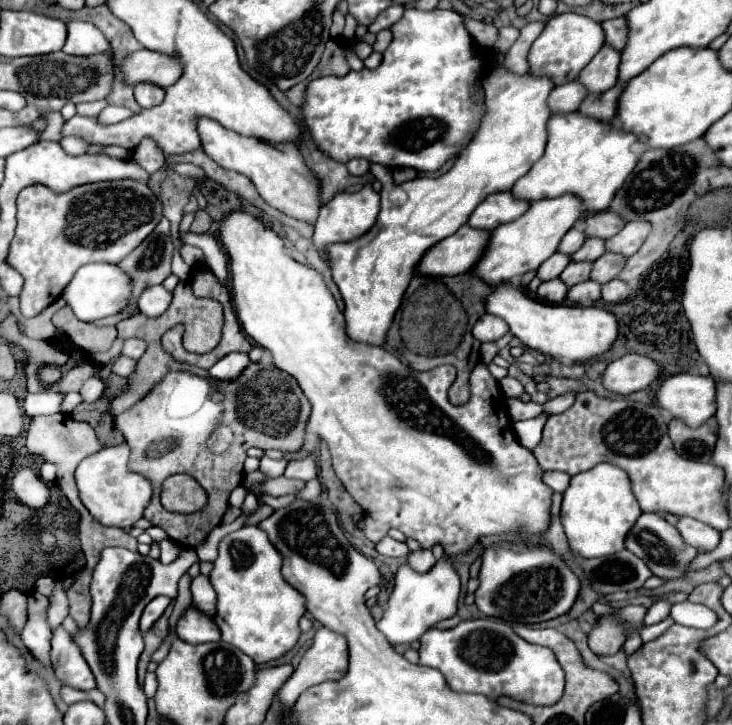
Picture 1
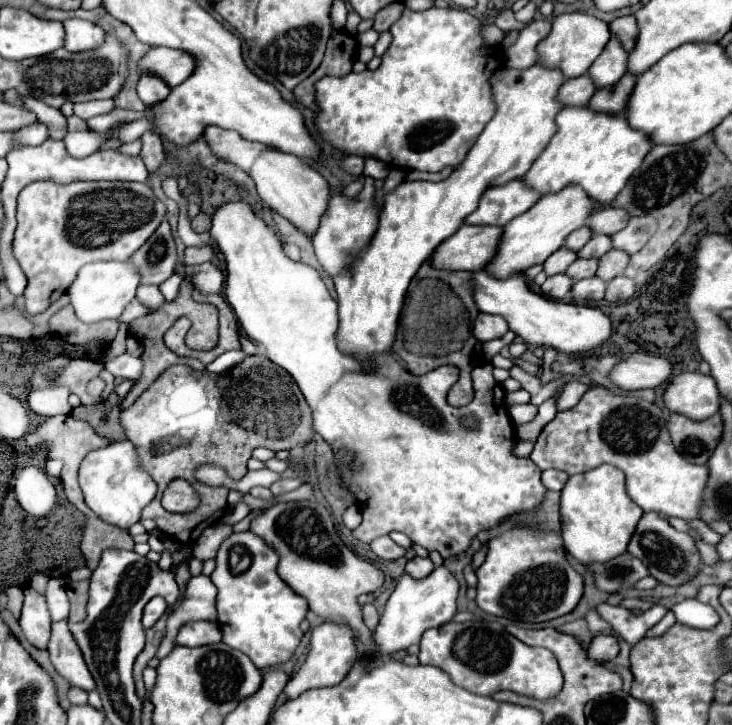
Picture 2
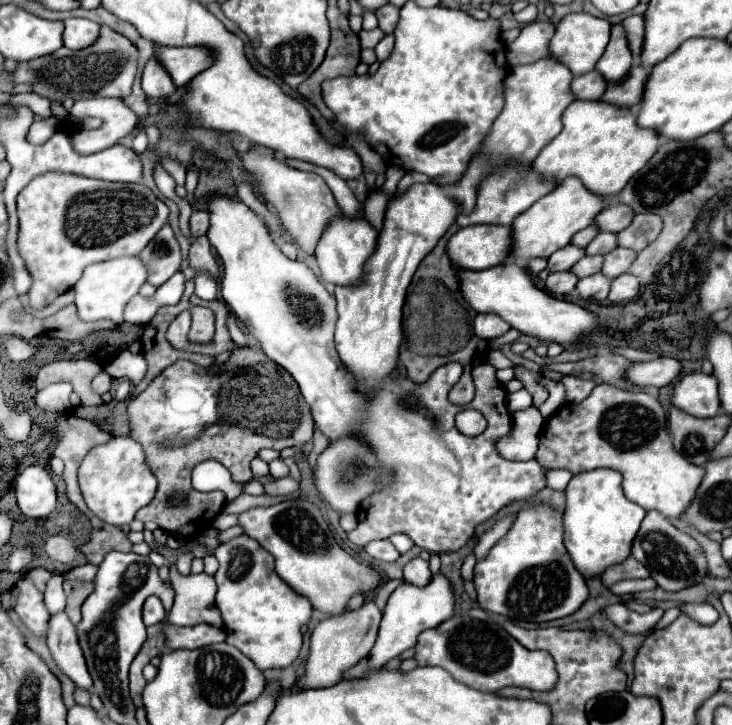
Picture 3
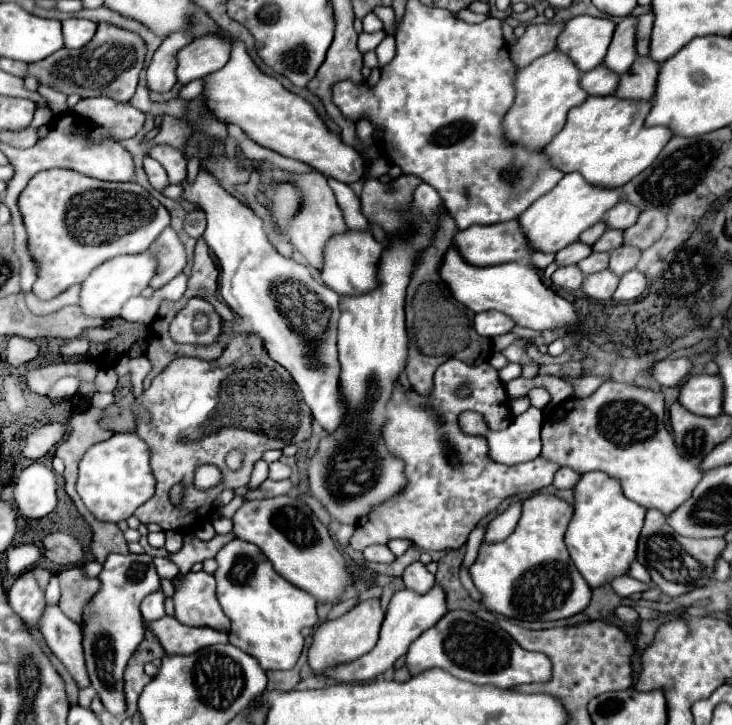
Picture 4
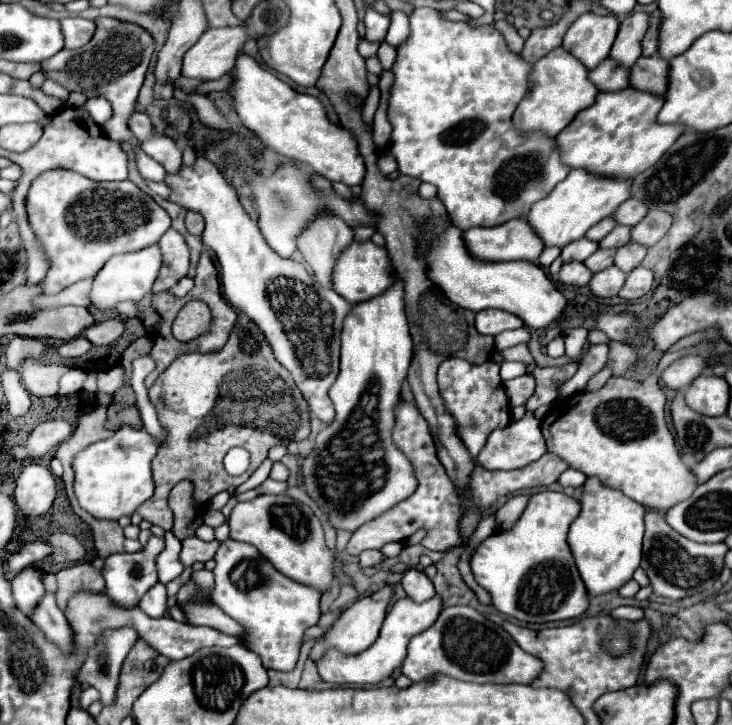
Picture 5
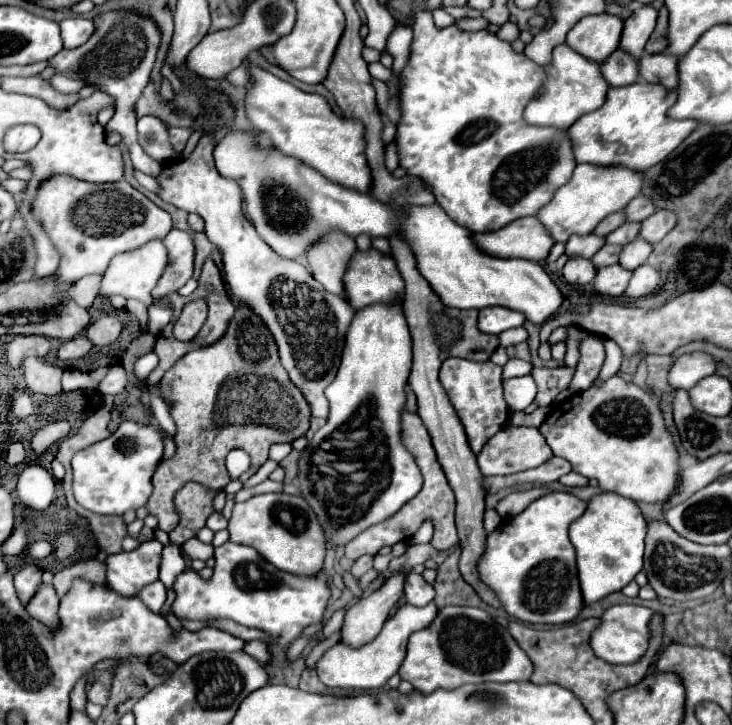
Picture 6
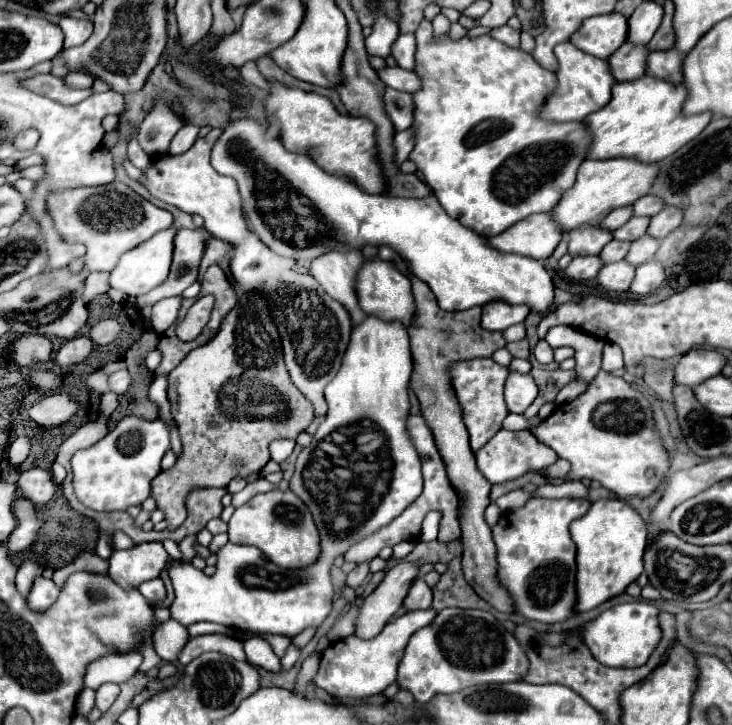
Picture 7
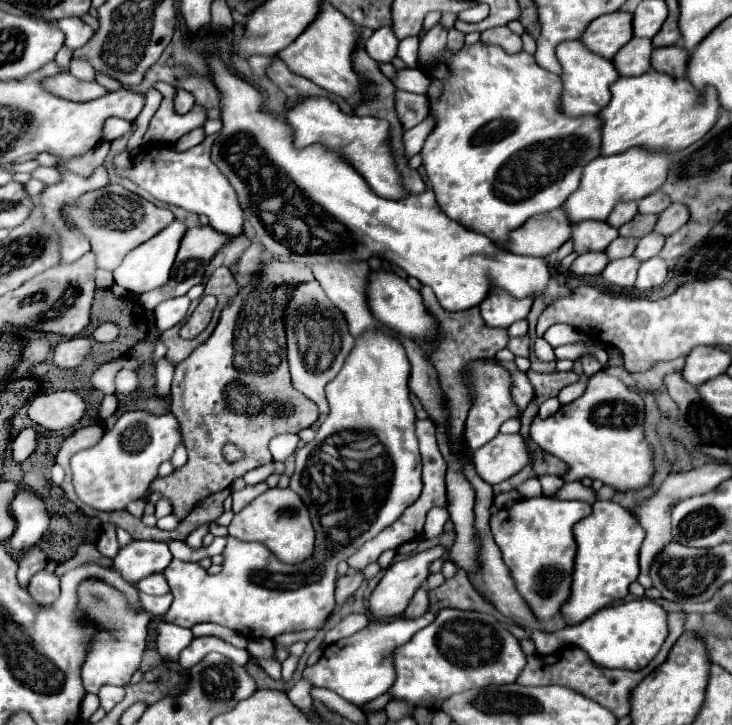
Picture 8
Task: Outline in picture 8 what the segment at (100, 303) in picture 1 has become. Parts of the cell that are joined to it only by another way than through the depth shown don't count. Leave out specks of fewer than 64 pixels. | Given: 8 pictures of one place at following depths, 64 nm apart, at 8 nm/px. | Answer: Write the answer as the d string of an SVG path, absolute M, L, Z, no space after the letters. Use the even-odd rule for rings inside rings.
M174 220L168 228L158 232L154 238L150 238L144 244L140 244L138 248L134 248L124 258L124 262L114 270L114 282L124 286L130 292L148 292L148 290L154 290L154 288L166 284L168 276L170 276L170 270L172 270L172 264L174 264L174 258L178 254L178 248L180 248L180 242L182 242L186 230L188 230L188 226L184 222Z

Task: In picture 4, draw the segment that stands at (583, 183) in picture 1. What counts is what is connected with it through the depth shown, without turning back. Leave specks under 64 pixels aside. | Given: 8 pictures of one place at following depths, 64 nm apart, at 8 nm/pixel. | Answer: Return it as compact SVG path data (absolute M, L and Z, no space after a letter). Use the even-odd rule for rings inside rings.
M590 96L584 104L568 112L564 130L546 146L546 154L552 158L552 164L560 168L564 174L580 172L590 184L606 186L606 188L622 188L626 182L630 182L634 176L646 170L658 158L658 154L668 144L668 140L674 136L670 128L664 126L648 128L644 124L650 108L652 102L646 100L624 100L618 96Z

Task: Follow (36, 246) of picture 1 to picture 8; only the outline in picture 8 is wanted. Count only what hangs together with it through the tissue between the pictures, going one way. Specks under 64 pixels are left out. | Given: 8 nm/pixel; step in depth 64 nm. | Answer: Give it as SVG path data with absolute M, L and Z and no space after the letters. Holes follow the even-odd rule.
M110 184L106 188L84 194L76 206L66 210L66 218L72 226L80 228L90 238L98 268L116 270L130 250L164 230L174 220L174 214L168 208L158 208L142 196L124 190L120 184Z

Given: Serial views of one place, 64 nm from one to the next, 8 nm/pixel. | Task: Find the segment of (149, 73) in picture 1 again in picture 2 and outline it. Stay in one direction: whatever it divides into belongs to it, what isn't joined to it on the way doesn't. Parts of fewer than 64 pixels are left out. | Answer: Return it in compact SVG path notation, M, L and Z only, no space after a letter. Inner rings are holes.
M162 46L162 48L152 48L144 56L144 60L140 60L140 70L144 68L156 72L156 76L164 78L164 82L174 88L194 72L196 60L190 52Z

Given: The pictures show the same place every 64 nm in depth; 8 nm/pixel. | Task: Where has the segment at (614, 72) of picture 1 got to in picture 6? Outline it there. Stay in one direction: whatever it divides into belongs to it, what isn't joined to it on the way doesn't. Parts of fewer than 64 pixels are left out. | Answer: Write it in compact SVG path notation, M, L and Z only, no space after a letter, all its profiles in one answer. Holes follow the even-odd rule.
M642 6L638 8L626 22L624 22L624 32L620 40L620 48L624 48L628 54L640 58L644 44L648 42L654 26L656 26L658 10L652 6Z

